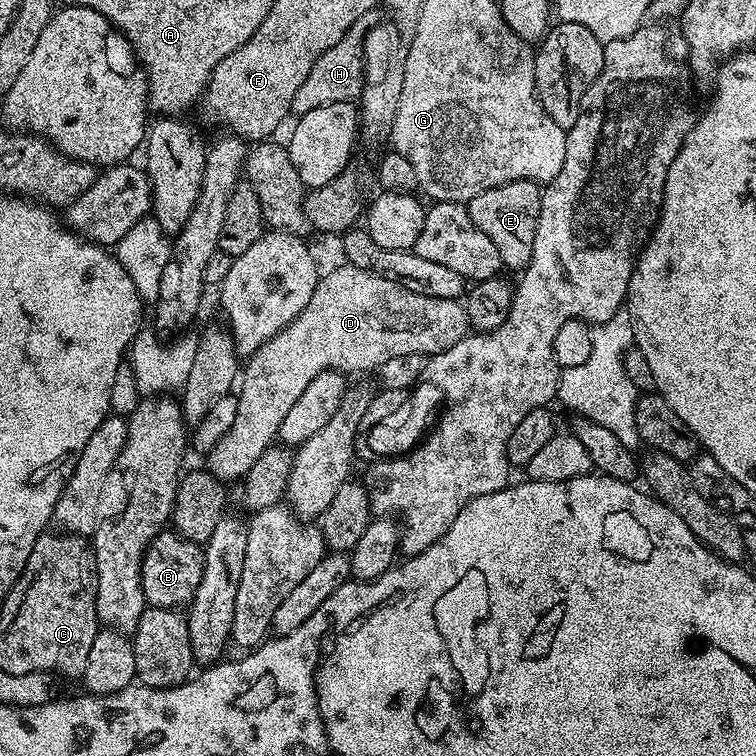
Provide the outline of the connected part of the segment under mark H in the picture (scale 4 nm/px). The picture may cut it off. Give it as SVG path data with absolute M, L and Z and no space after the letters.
M376 8L366 10L366 14L362 14L362 18L358 18L350 30L346 30L342 39L334 42L334 46L330 46L330 50L326 50L326 54L314 62L310 74L306 74L306 82L302 82L302 86L298 86L298 94L294 94L293 113L303 114L318 110L318 106L323 104L355 101L359 97L364 85L364 39L369 30L380 23L382 16L378 13Z

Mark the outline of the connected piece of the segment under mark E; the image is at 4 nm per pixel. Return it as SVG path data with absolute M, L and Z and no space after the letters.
M532 180L506 182L497 188L486 190L467 201L466 207L474 226L494 242L501 265L505 269L523 270L530 262L534 250L534 234L540 213L541 185Z

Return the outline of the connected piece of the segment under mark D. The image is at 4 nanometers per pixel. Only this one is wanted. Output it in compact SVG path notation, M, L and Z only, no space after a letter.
M347 262L341 268L328 272L316 281L314 294L310 294L310 302L287 324L270 342L266 342L257 352L247 357L242 368L242 379L238 384L238 414L234 418L234 426L226 430L226 438L218 442L218 446L207 453L207 471L218 479L231 482L239 481L262 458L267 448L273 447L280 435L282 418L290 414L294 402L302 398L302 390L318 378L323 372L368 372L379 370L390 358L399 358L402 354L418 354L431 358L437 352L450 350L454 342L469 335L468 312L459 299L432 298L425 294L416 294L390 278L382 277L376 272L354 267Z

